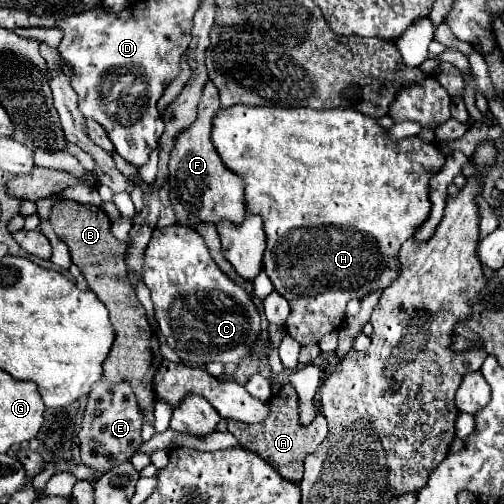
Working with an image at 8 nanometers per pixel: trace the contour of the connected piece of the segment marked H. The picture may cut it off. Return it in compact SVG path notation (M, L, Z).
M221 107L221 111L213 117L213 131L211 131L213 145L217 147L217 153L221 155L221 161L225 167L231 167L235 175L239 175L245 183L245 211L257 213L263 217L263 231L267 235L267 247L263 253L263 271L271 279L275 291L287 299L291 313L285 323L287 333L299 343L299 345L311 345L319 343L323 335L337 331L343 323L343 311L345 305L357 297L363 299L375 289L385 289L397 275L399 275L399 261L397 253L403 241L413 237L417 227L429 217L431 201L429 201L429 179L443 167L445 157L439 153L439 149L433 143L425 143L419 137L407 137L401 141L391 141L385 135L385 129L377 125L375 119L361 115L353 109L283 109L283 107Z

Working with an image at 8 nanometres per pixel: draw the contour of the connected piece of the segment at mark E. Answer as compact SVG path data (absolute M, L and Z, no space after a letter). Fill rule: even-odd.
M99 381L91 387L87 407L83 413L81 431L79 431L81 463L95 471L95 477L89 479L91 483L95 483L101 475L105 475L105 471L111 471L113 467L117 467L117 463L129 461L135 455L135 451L143 443L141 423L143 423L143 415L139 411L139 405L135 401L135 395L129 383L107 385Z

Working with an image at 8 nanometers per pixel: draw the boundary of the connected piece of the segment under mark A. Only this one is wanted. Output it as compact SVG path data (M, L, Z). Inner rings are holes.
M283 385L279 395L275 399L271 399L269 403L271 413L263 423L257 425L245 425L245 423L237 423L237 421L227 421L229 433L233 433L239 441L241 447L257 453L261 459L265 459L269 465L273 465L281 477L299 483L303 479L303 461L307 455L311 455L313 451L317 451L317 447L323 443L325 435L327 435L327 421L321 415L321 409L317 407L317 419L309 425L309 427L301 427L299 423L299 403L297 403L297 393L293 389L293 385Z

